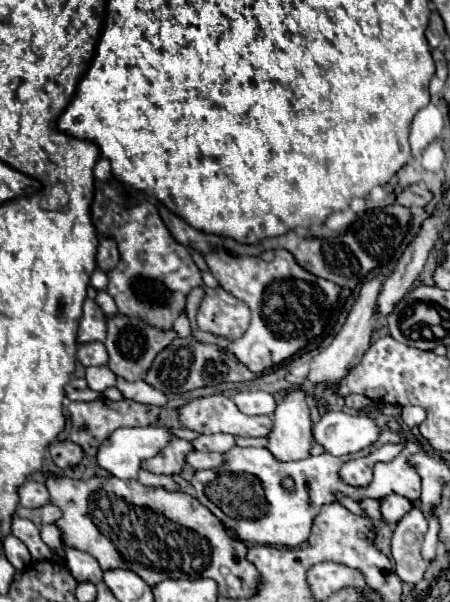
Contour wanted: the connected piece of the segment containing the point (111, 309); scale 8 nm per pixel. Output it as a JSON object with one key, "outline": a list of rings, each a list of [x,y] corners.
{"outline":[[[100,290],[98,296],[96,296],[96,302],[98,306],[106,312],[106,316],[114,316],[118,310],[116,310],[116,302],[112,302],[112,296],[106,292],[106,290]]]}

